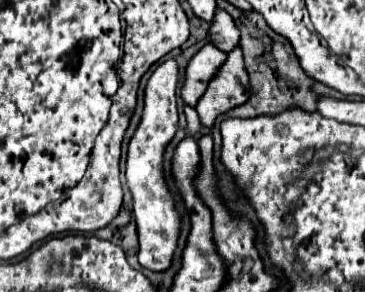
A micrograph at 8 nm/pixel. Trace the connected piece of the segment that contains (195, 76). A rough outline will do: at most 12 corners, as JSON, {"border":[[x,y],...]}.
{"border":[[203,45],[187,63],[181,97],[195,107],[223,51]]}

